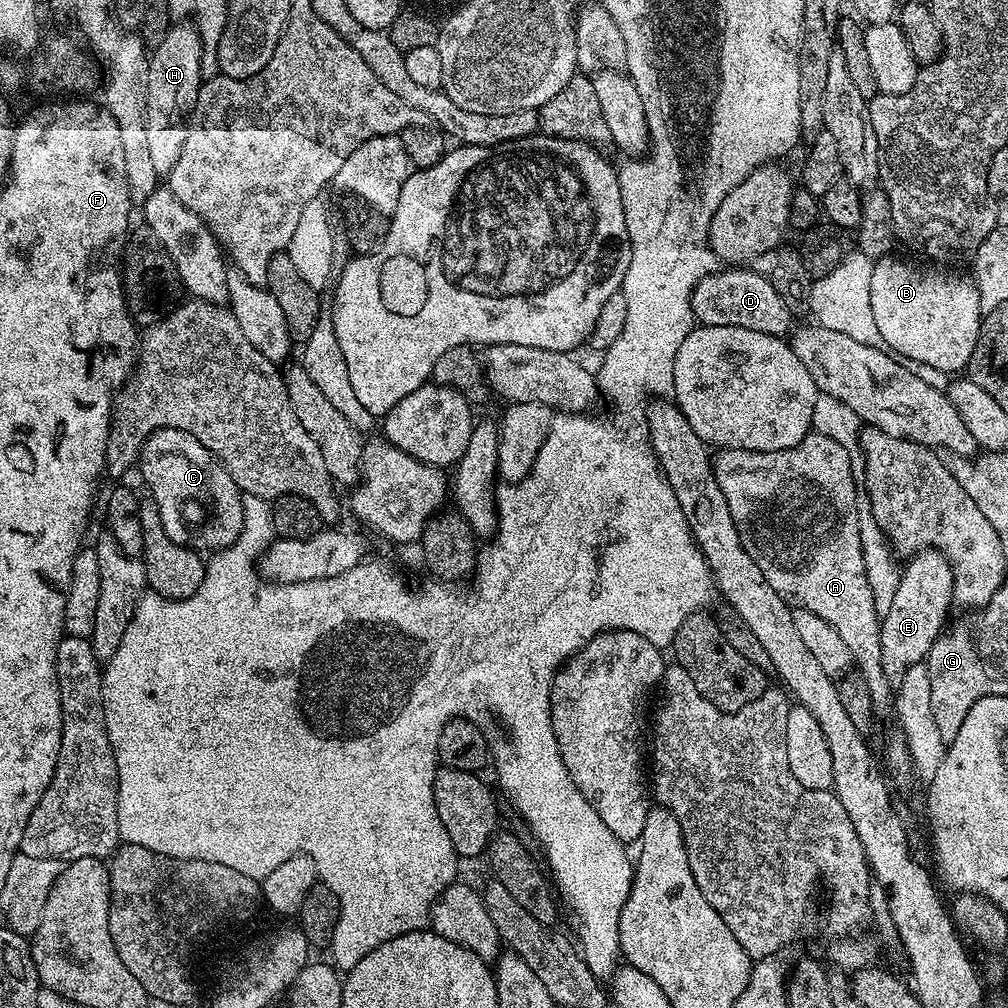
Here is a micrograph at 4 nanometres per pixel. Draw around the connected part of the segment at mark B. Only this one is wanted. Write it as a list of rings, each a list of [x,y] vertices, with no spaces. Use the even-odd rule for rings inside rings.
[[[889,254],[872,265],[870,310],[874,310],[884,348],[904,360],[934,366],[934,370],[963,373],[980,333],[982,313],[976,284],[971,275],[956,272],[960,270],[919,263],[911,264]]]

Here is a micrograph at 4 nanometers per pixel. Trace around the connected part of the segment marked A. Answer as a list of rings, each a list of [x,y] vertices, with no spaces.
[[[811,431],[806,438],[802,438],[802,442],[798,442],[798,446],[790,446],[790,450],[755,452],[754,450],[742,450],[741,448],[725,448],[719,455],[720,457],[715,457],[714,460],[716,481],[718,486],[722,486],[722,494],[726,494],[726,502],[730,506],[734,526],[738,526],[738,538],[742,538],[742,546],[746,550],[746,554],[750,554],[750,558],[754,558],[758,570],[762,570],[766,582],[770,582],[770,586],[774,586],[774,590],[778,595],[789,602],[797,600],[795,603],[799,607],[818,614],[818,618],[826,618],[826,622],[830,622],[830,626],[834,626],[834,630],[838,630],[838,638],[842,638],[842,642],[846,642],[846,650],[850,650],[855,671],[863,676],[866,682],[866,690],[870,690],[873,709],[880,710],[880,707],[887,702],[888,695],[891,692],[893,695],[894,686],[882,666],[882,638],[880,637],[882,616],[878,608],[876,612],[878,596],[877,593],[870,590],[868,565],[862,554],[862,542],[858,534],[858,514],[856,513],[858,482],[850,470],[850,454],[846,450],[846,446],[834,442],[834,438],[830,438],[826,434]]]

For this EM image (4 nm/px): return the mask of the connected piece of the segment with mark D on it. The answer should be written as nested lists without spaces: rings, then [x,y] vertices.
[[[724,266],[704,276],[692,291],[692,315],[697,325],[742,326],[762,334],[787,337],[793,331],[794,314],[786,308],[764,272],[751,272],[748,266]]]

